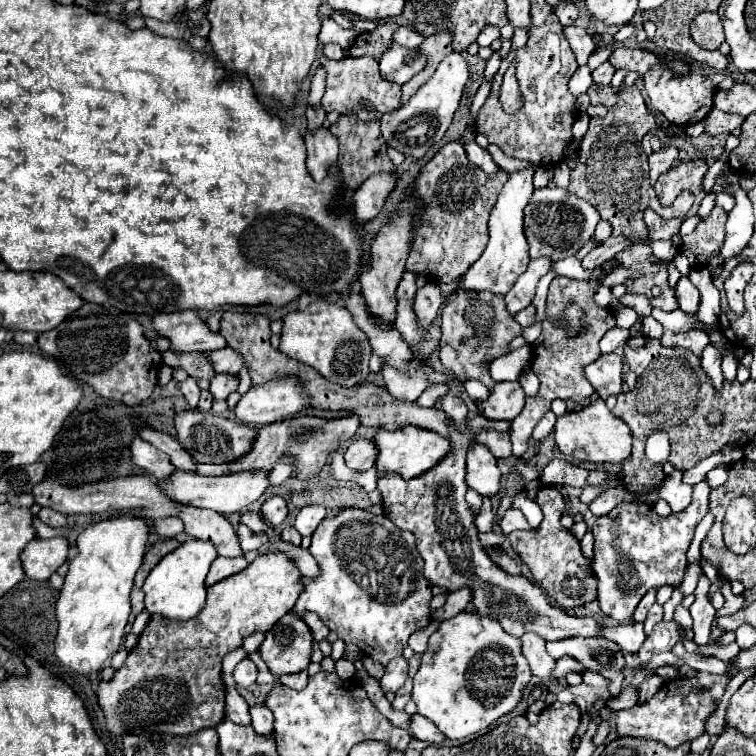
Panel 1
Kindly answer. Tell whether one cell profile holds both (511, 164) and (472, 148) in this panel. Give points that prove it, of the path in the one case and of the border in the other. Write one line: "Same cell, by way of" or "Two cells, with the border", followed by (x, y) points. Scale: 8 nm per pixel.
Two cells, with the border (487, 148), (487, 151), (489, 151), (489, 153), (491, 154), (493, 161), (500, 167), (500, 170)

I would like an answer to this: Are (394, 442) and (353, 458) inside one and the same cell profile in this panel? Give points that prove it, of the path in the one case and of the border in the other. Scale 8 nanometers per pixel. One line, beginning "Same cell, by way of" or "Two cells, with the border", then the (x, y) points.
Two cells, with the border (373, 439), (375, 440), (375, 443), (378, 445), (377, 462), (375, 463), (373, 469)

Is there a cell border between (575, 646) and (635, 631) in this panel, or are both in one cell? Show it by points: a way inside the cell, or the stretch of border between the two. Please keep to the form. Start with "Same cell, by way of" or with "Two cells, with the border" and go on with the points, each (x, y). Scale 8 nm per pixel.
Two cells, with the border (601, 636), (605, 637), (606, 639), (609, 639), (610, 641), (613, 641), (614, 643), (616, 643), (616, 645), (619, 645), (622, 651)

